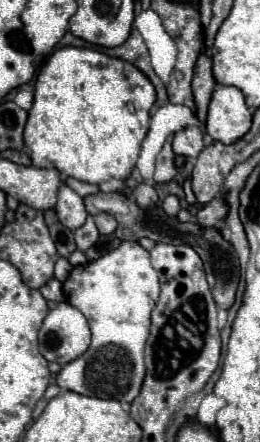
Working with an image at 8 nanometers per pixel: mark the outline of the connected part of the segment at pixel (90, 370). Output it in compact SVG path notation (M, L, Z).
M122 242L98 260L72 268L64 282L66 302L78 308L92 330L90 348L68 362L56 382L62 390L132 402L142 388L146 366L144 346L150 336L150 314L160 296L158 274L150 264L150 254L138 242Z

